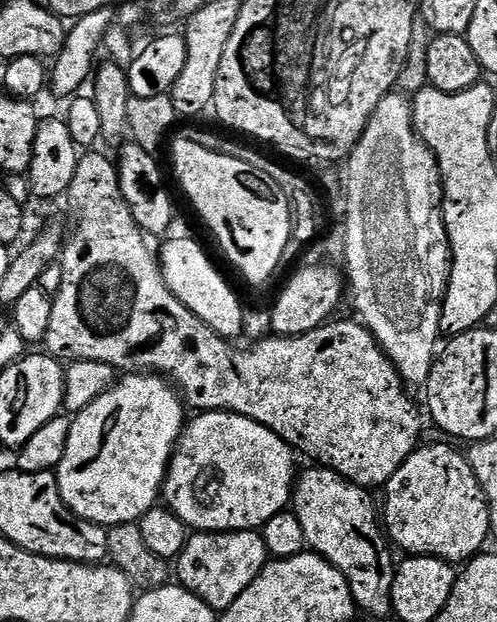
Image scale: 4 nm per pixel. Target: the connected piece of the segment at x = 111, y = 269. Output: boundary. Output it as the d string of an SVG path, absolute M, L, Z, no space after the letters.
M89 151L78 156L75 167L75 179L71 179L71 187L67 194L69 205L73 208L73 217L77 220L77 226L73 229L73 234L68 234L64 242L59 264L63 271L63 283L59 283L59 291L52 294L51 321L47 326L44 348L51 357L56 357L62 363L72 363L74 361L94 361L95 363L107 363L114 371L152 371L158 375L164 375L179 390L184 404L190 410L202 413L238 413L247 419L255 419L255 423L263 423L271 431L275 431L282 439L293 446L298 454L306 453L309 457L314 457L318 466L326 469L334 469L341 477L346 477L348 481L353 481L370 491L375 487L383 487L403 467L403 463L412 453L419 448L421 437L421 421L417 418L417 409L413 406L411 398L405 394L407 385L402 380L397 369L389 362L389 356L382 351L380 343L373 338L373 332L366 329L360 320L337 321L320 325L309 333L304 333L298 337L278 337L268 335L262 339L258 345L253 345L250 349L240 349L237 343L230 338L221 337L203 319L199 319L167 287L167 283L161 274L161 266L158 258L149 250L146 234L142 232L137 220L133 217L133 212L129 210L129 204L121 198L121 188L119 187L119 175L112 156L104 157L98 151Z

